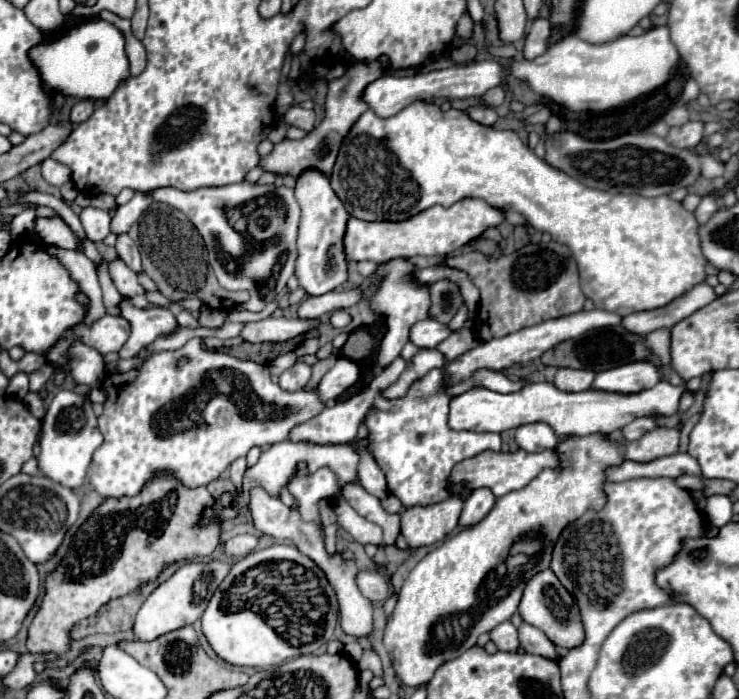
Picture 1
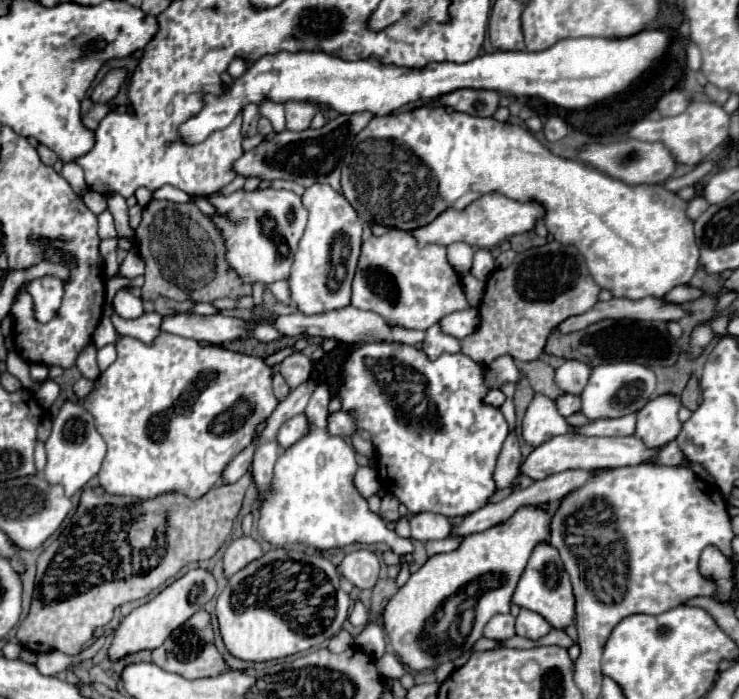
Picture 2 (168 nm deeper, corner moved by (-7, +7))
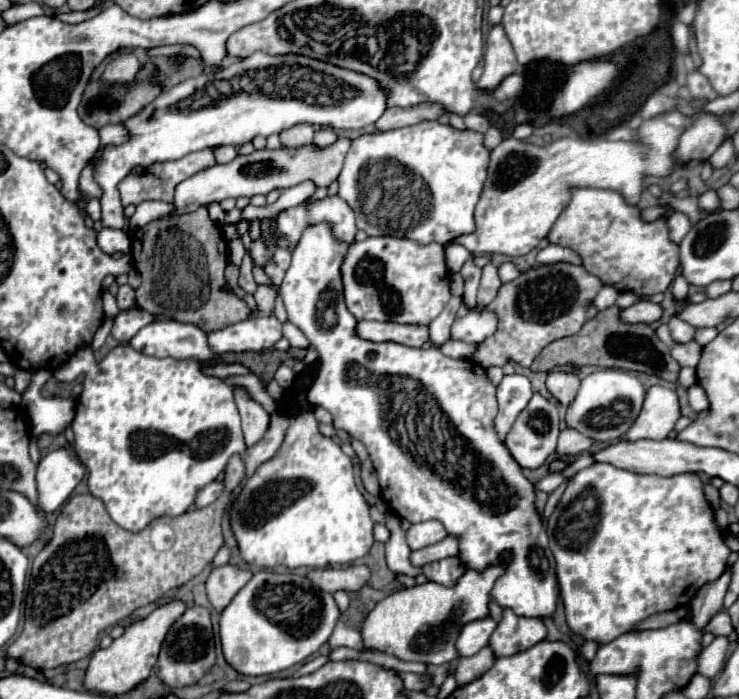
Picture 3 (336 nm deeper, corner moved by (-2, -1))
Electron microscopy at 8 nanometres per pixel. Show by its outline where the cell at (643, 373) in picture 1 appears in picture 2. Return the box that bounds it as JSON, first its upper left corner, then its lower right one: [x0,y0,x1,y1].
[582,361,656,419]

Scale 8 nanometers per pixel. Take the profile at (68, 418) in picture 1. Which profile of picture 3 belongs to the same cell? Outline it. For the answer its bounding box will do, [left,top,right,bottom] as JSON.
[37,449,85,513]

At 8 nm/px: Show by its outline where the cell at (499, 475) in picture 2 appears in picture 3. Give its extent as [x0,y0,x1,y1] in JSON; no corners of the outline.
[495,375,531,439]

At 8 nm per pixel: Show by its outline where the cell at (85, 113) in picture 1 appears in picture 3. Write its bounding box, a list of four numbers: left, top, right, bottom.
[103,53,139,81]

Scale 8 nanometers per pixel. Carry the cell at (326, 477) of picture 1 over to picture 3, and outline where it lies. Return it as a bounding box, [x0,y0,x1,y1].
[229,411,375,569]

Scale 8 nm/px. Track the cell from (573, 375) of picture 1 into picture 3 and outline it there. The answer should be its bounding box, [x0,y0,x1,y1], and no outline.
[547,371,581,407]

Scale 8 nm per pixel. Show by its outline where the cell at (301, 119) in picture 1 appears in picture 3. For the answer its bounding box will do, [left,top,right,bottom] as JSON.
[279,123,315,149]

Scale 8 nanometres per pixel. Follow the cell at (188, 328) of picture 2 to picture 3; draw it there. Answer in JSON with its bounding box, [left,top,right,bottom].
[209,315,281,353]

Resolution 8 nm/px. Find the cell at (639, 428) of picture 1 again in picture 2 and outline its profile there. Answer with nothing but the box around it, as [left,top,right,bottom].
[580,413,638,437]

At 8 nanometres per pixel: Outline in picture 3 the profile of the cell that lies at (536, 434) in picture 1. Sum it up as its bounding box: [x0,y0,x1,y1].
[507,393,559,469]

